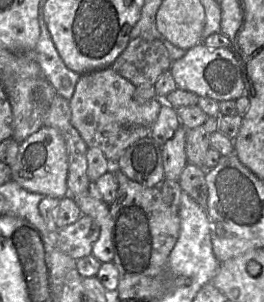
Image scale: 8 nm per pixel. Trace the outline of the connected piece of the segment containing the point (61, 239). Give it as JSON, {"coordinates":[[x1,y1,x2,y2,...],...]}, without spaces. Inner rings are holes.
{"coordinates":[[82,215,75,223,60,229,54,235,54,243,62,253,77,261,91,254,99,235,100,227,97,222]]}

